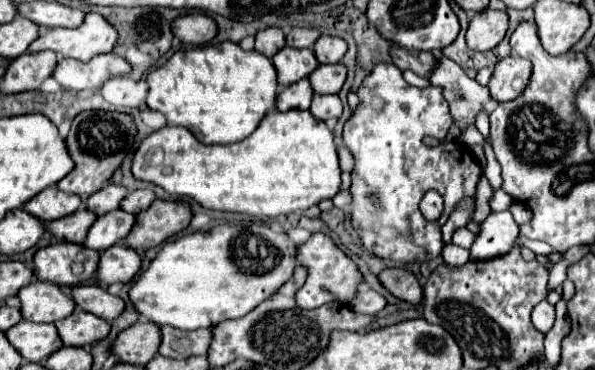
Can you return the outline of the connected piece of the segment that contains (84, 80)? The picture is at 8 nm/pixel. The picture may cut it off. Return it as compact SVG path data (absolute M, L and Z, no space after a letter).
M106 53L106 55L96 55L88 63L62 59L56 65L52 77L66 91L82 91L82 89L100 87L104 81L108 81L108 77L128 75L128 73L130 73L130 65L124 57Z

